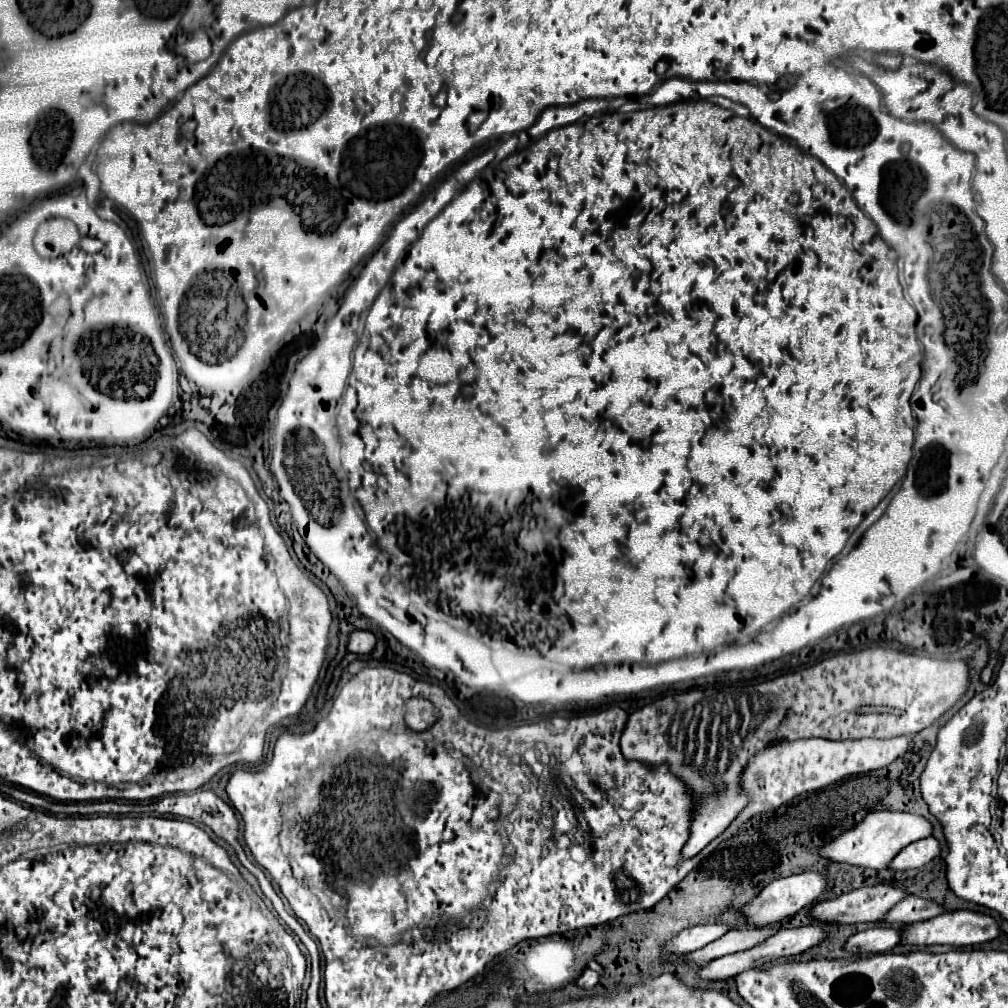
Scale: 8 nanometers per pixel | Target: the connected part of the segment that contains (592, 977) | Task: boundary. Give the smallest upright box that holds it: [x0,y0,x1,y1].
[575,969,599,989]

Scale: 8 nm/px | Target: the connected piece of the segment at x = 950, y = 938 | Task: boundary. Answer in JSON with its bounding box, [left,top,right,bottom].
[901,911,999,947]

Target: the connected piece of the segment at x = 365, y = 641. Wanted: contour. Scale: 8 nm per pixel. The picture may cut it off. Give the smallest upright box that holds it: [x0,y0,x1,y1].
[347,631,375,655]

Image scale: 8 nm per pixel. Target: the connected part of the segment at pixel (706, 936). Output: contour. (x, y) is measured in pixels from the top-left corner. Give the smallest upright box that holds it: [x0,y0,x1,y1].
[663,925,729,955]

